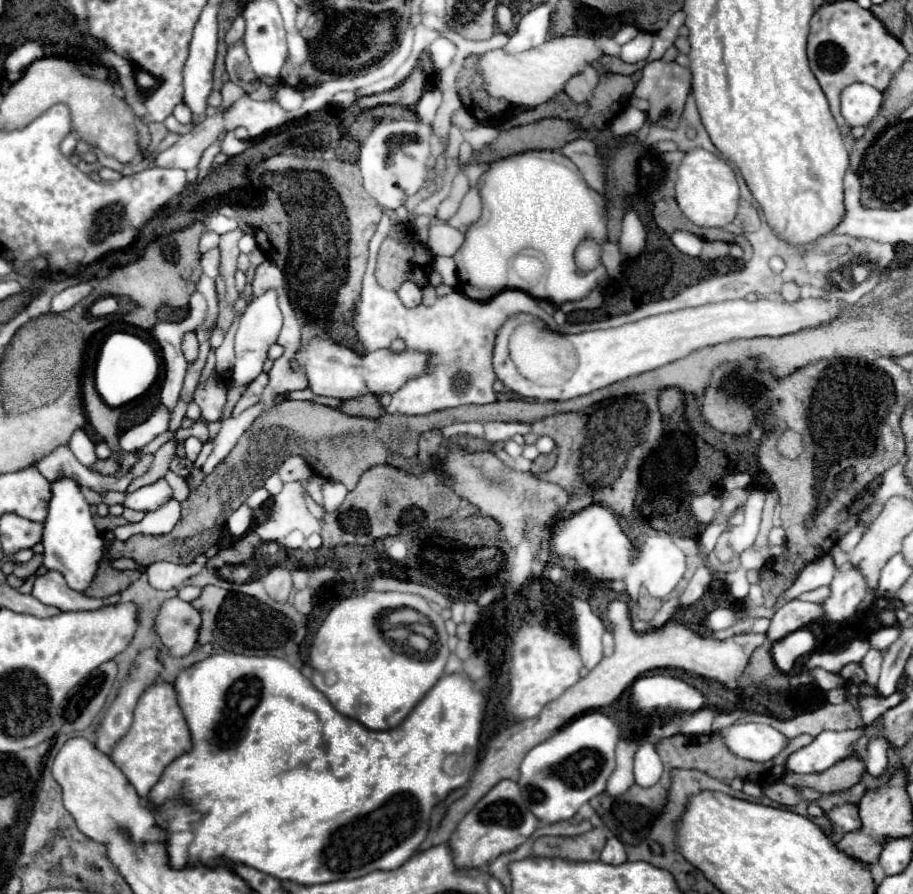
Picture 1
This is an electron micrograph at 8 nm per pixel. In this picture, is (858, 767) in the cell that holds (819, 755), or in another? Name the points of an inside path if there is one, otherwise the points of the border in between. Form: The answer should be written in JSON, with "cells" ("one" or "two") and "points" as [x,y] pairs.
{"cells":"two","points":[[786,772],[798,774],[820,773],[832,767],[835,763],[842,761],[846,756],[849,756]]}

